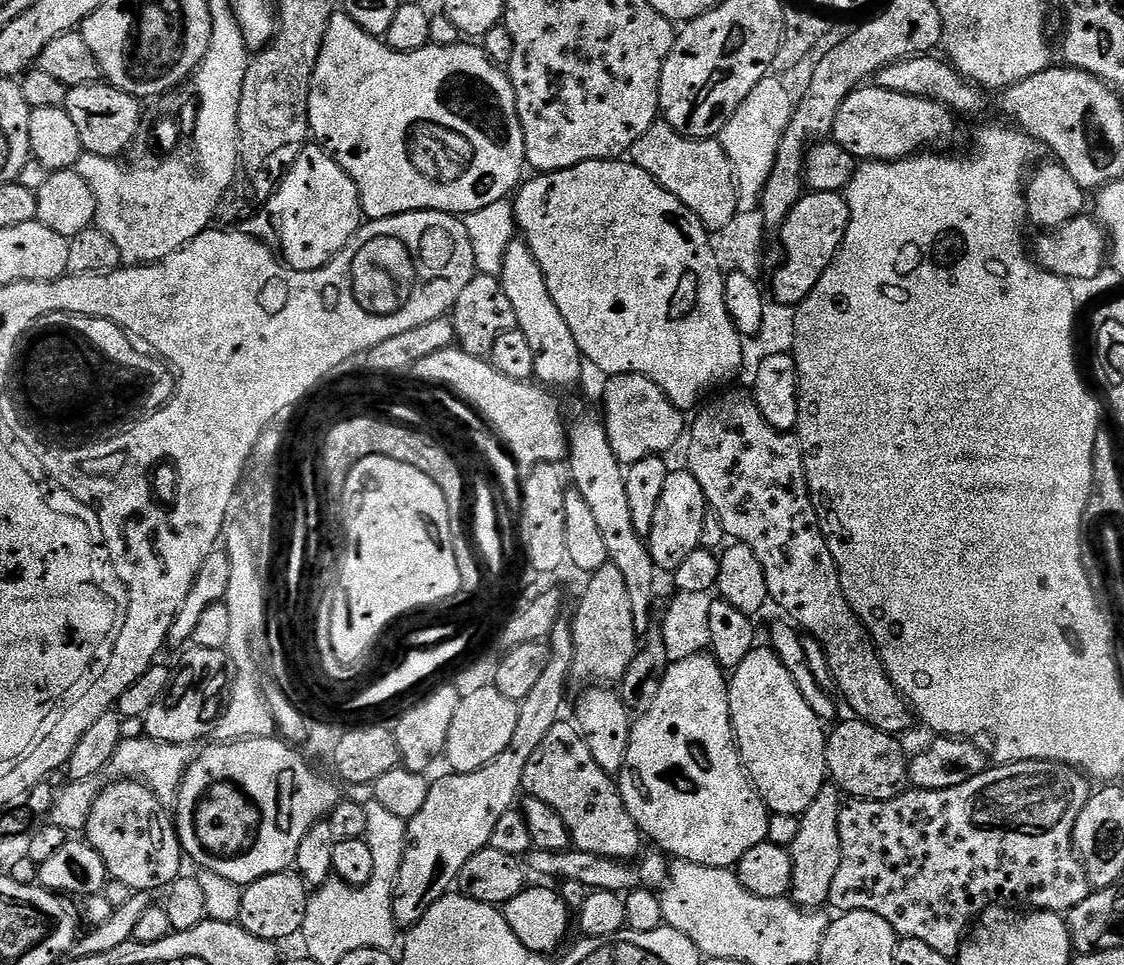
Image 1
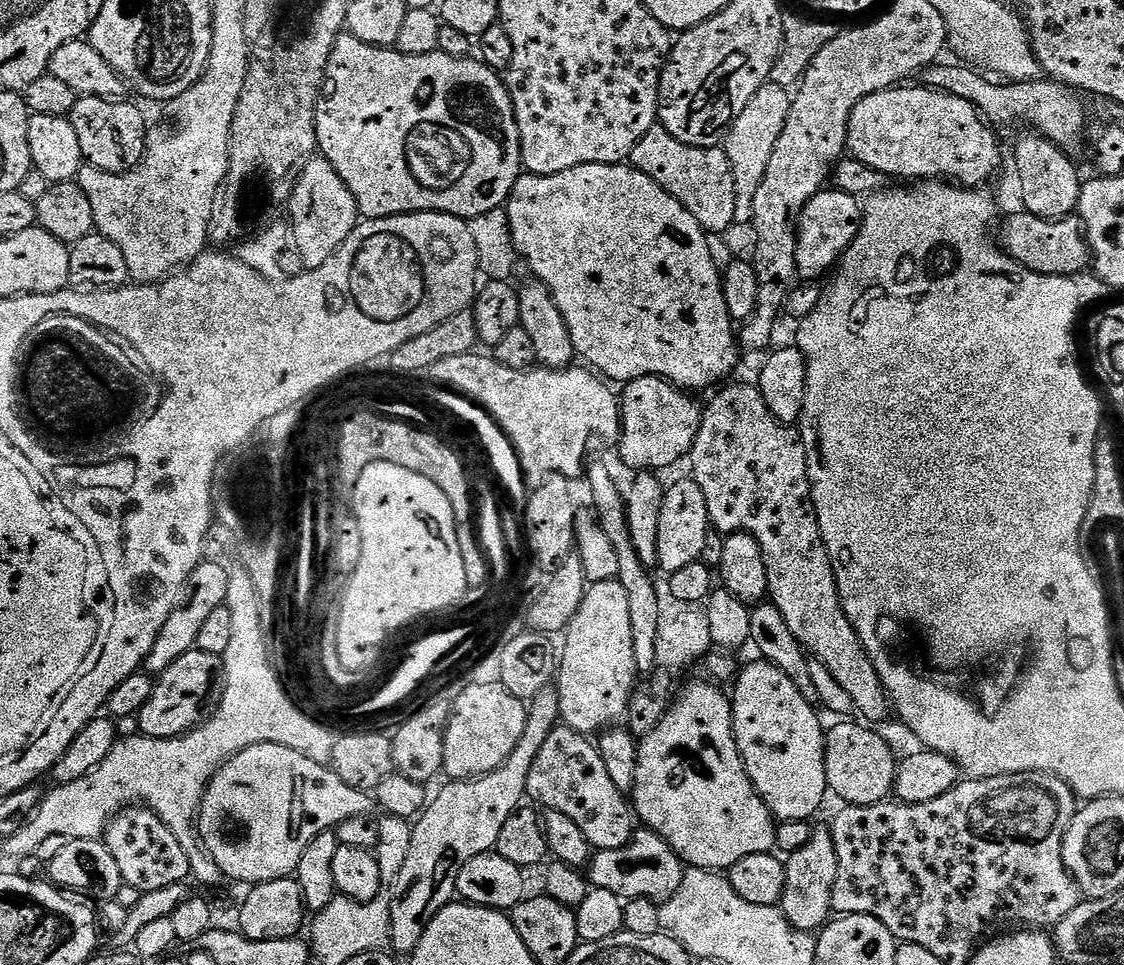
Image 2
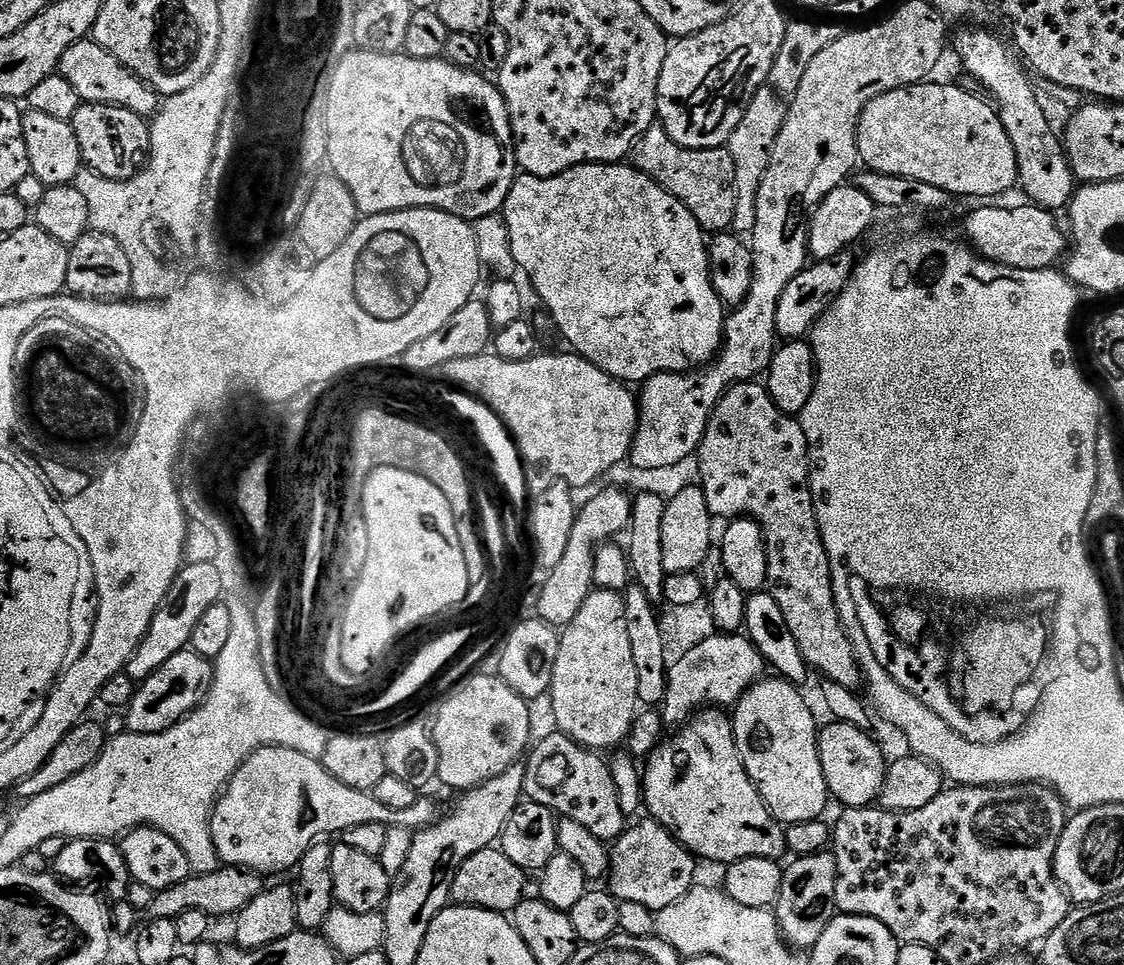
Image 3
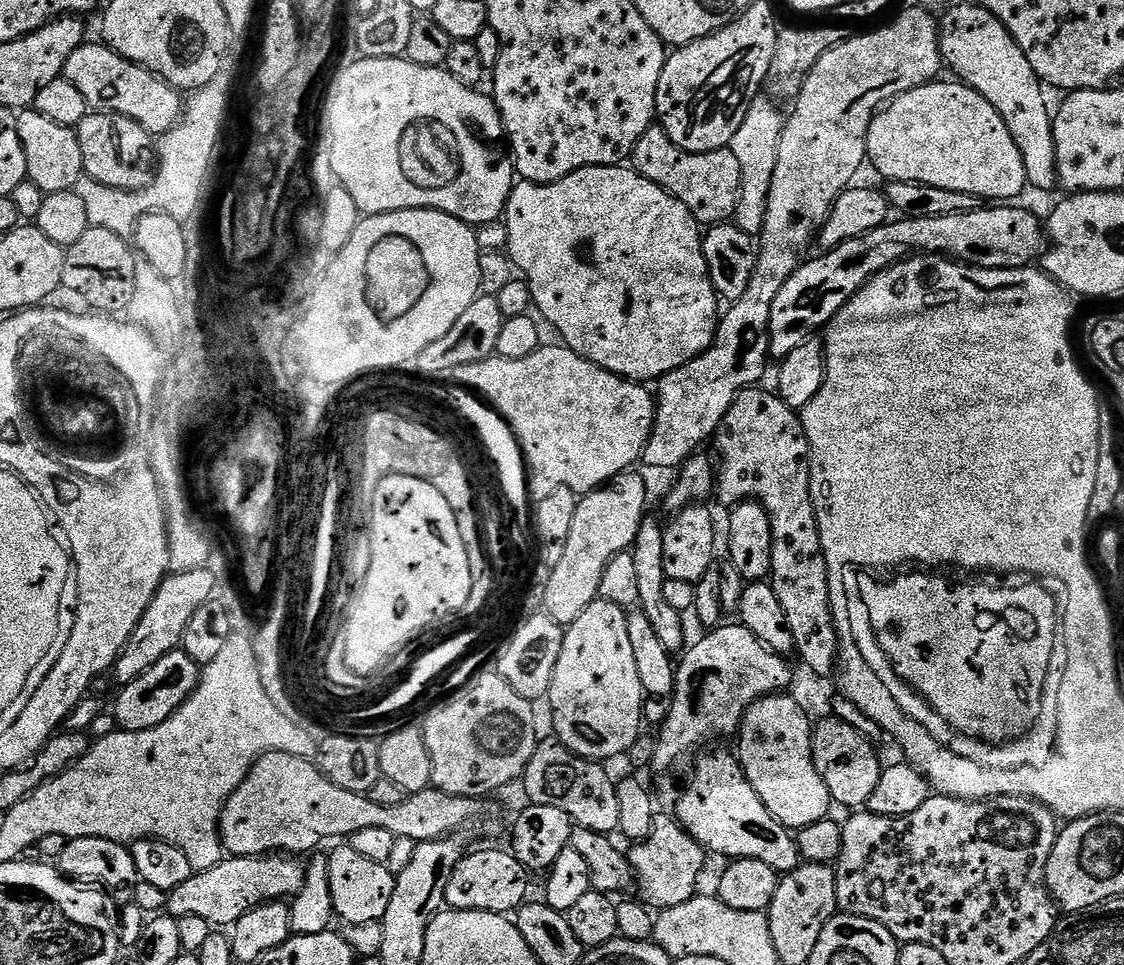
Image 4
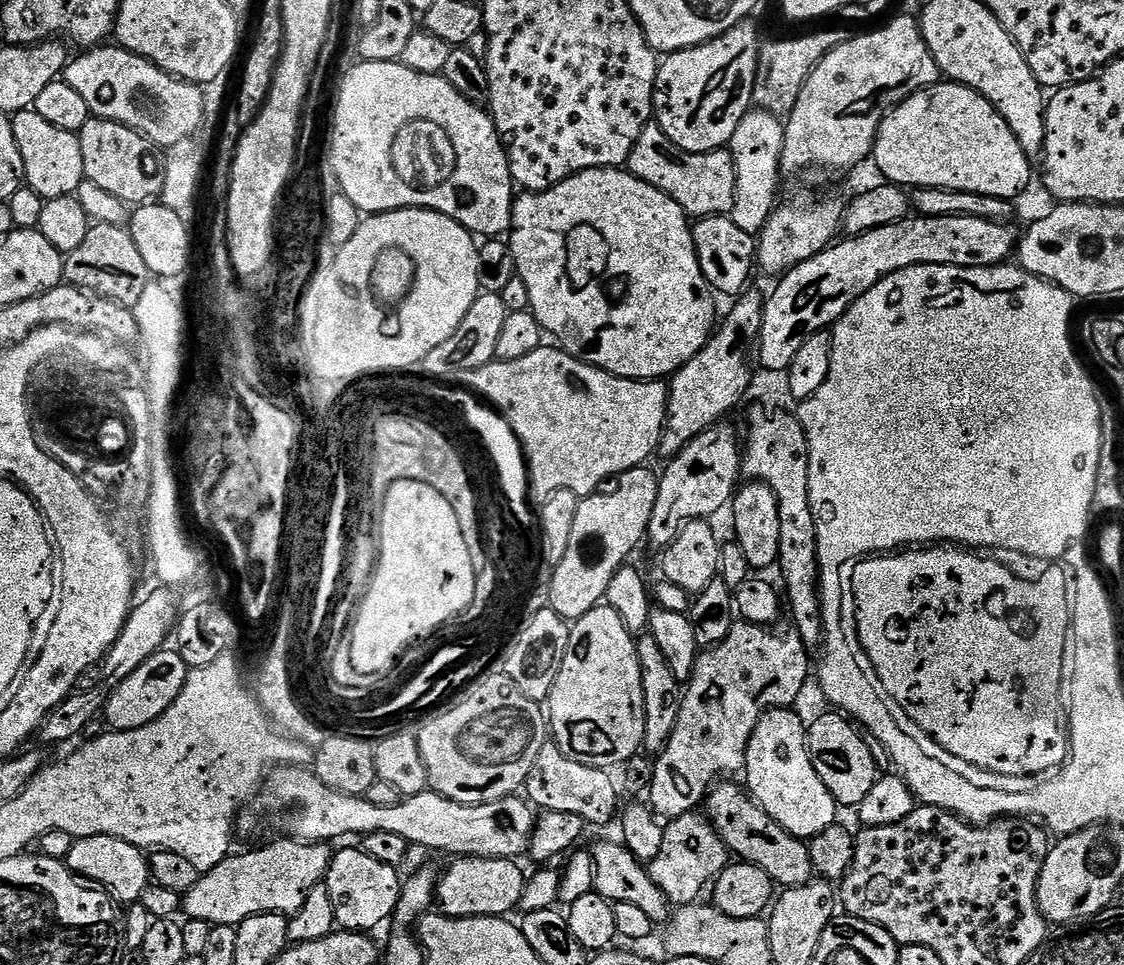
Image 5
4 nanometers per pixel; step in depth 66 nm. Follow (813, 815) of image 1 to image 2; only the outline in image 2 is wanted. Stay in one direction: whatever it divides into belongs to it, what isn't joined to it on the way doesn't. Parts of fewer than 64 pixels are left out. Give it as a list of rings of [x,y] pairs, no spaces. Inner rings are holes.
[[[817,827],[810,842],[787,857],[784,869],[786,886],[779,903],[784,917],[803,932],[815,933],[823,929],[833,915],[832,895],[838,878],[838,854],[831,831],[827,827]]]

